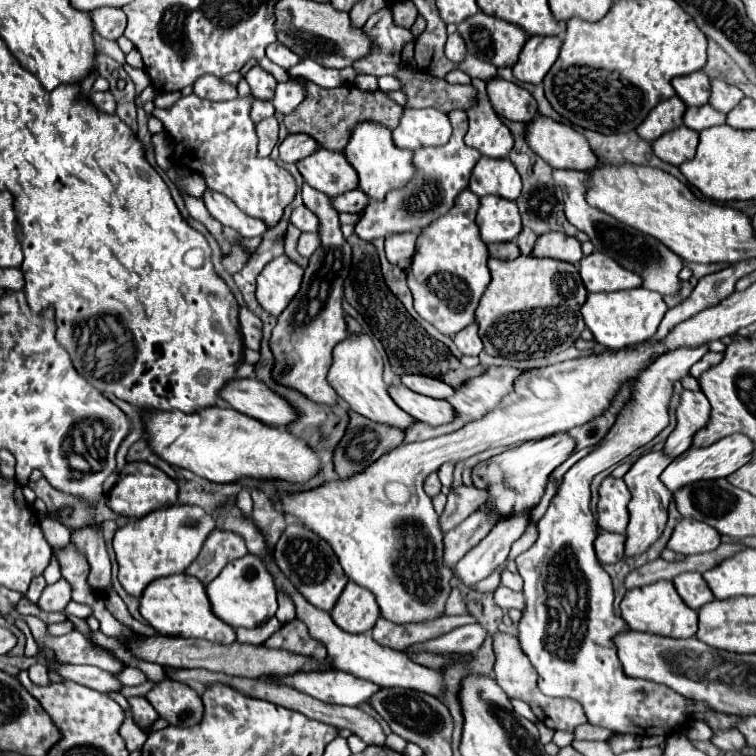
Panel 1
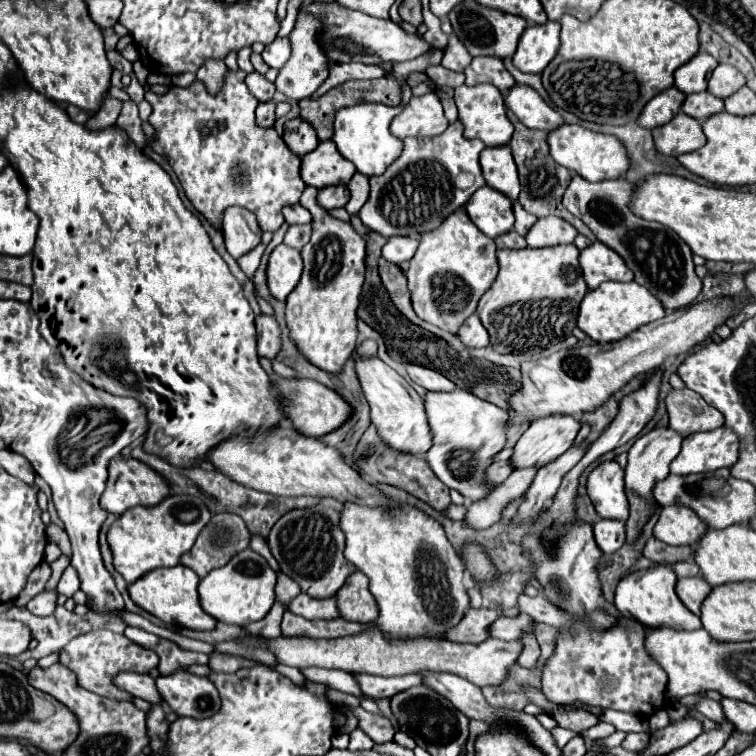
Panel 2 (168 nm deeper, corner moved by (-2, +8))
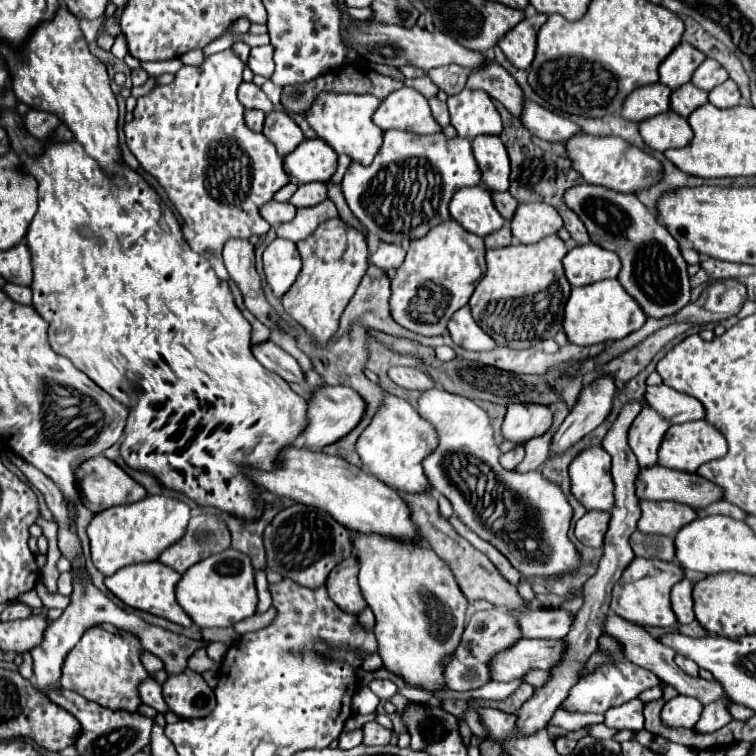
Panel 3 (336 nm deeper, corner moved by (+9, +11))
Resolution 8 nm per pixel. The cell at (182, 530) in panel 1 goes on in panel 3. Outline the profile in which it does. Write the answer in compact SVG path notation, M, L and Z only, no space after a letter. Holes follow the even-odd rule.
M165 495L145 497L137 503L105 509L93 515L87 527L93 565L103 575L113 575L121 567L143 563L143 561L155 561L163 549L167 549L169 545L173 545L183 537L189 517L191 517L191 509L187 503Z

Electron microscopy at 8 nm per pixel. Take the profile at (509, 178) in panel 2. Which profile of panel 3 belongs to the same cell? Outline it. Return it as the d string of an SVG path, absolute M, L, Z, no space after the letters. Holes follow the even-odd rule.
M481 135L473 139L473 155L483 173L483 185L489 191L509 189L509 157L499 135Z

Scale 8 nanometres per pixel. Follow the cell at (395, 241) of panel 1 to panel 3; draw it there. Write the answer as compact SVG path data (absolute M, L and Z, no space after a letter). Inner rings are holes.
M379 243L379 249L371 255L371 263L379 269L383 269L390 279L393 279L396 269L403 263L405 251L401 245L389 245Z

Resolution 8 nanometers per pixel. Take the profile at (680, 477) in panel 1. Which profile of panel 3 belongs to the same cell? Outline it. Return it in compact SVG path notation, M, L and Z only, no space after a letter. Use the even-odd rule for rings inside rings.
M705 419L671 425L659 447L659 465L679 471L697 471L705 461L727 453L725 437Z

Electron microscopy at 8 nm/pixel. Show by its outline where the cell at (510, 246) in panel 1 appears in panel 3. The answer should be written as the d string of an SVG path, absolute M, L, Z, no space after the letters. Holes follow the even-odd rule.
M505 225L503 229L491 233L485 237L485 247L487 249L497 249L497 247L507 247L513 243L513 235L511 235L511 229L509 225Z

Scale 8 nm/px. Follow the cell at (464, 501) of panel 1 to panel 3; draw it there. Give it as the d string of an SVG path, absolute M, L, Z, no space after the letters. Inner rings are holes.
M523 445L515 447L515 449L501 455L501 467L503 469L515 469L523 461L523 457L525 457L525 447Z

